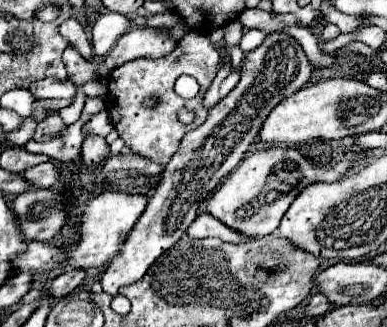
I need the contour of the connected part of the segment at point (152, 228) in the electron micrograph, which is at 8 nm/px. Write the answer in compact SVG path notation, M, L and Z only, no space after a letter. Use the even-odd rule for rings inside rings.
M285 32L269 34L259 48L245 54L239 84L209 110L207 120L199 128L191 130L181 140L179 150L163 170L163 178L159 180L155 194L149 198L147 210L127 234L121 254L105 268L101 284L107 294L115 296L121 286L141 280L149 266L181 240L189 224L197 218L199 204L207 200L215 186L239 166L249 146L257 140L269 112L281 100L295 94L309 76L311 64L303 48Z

